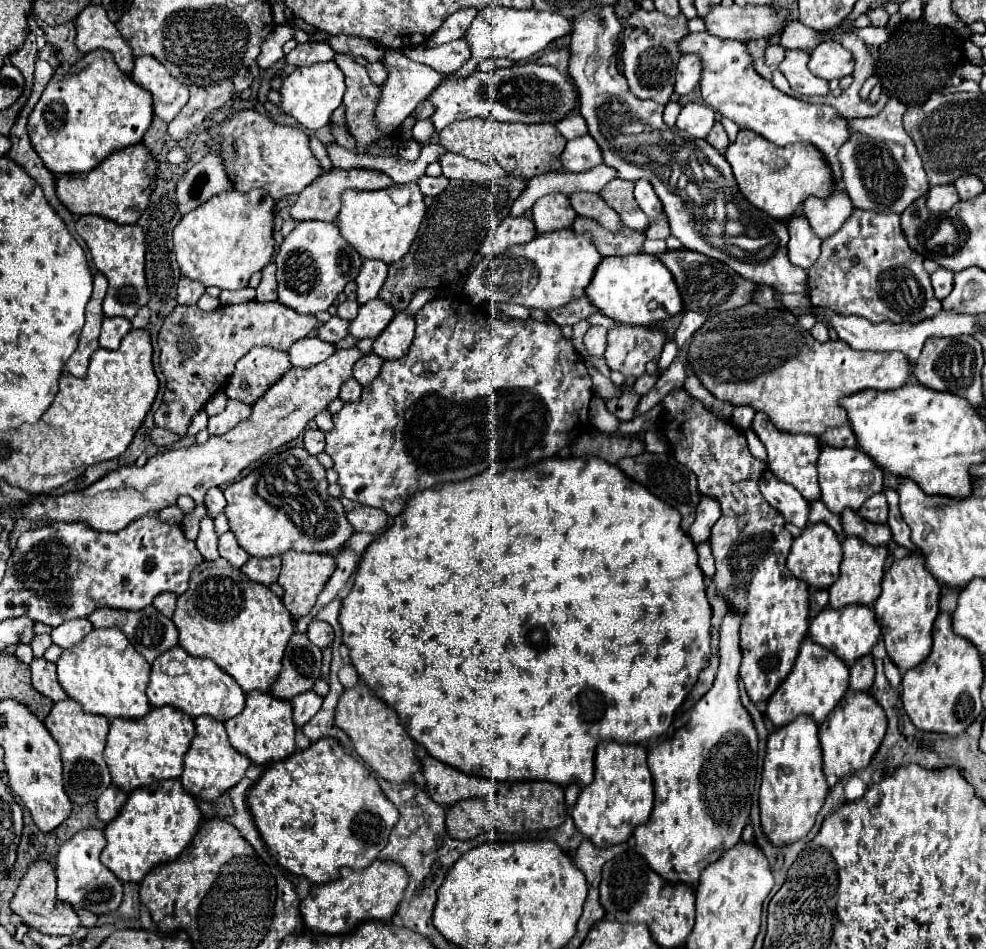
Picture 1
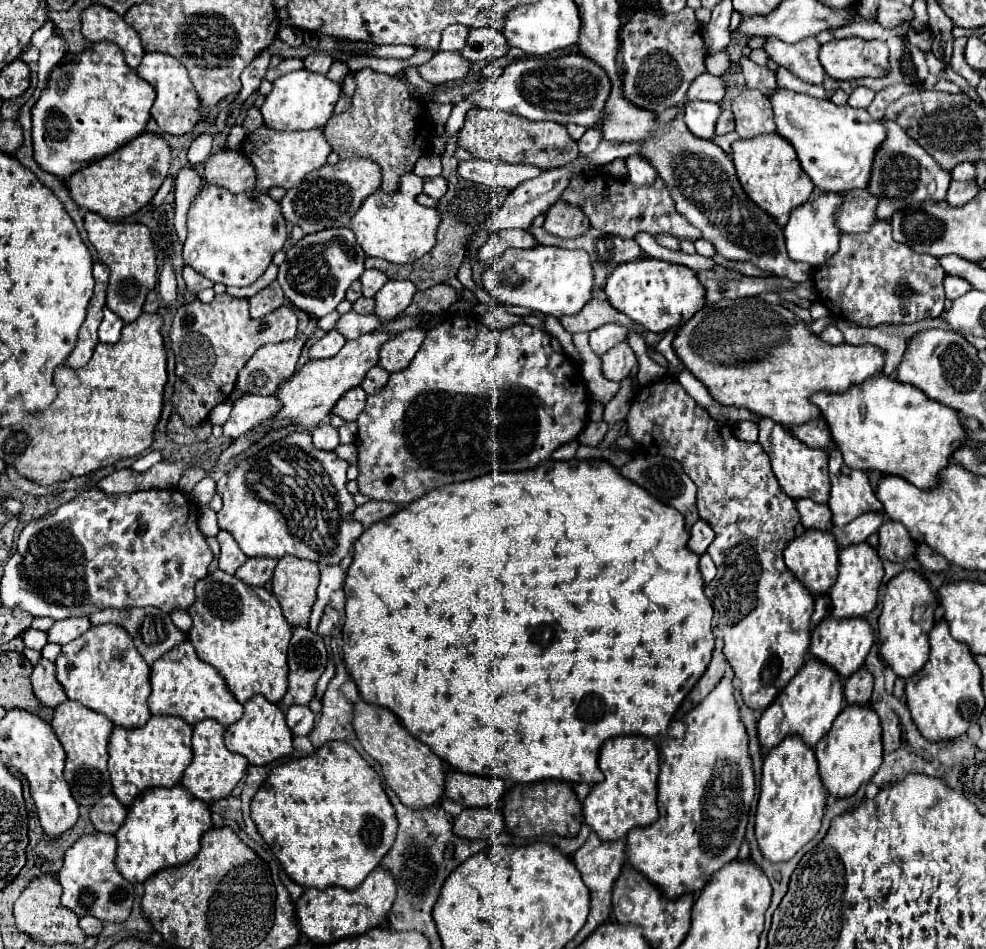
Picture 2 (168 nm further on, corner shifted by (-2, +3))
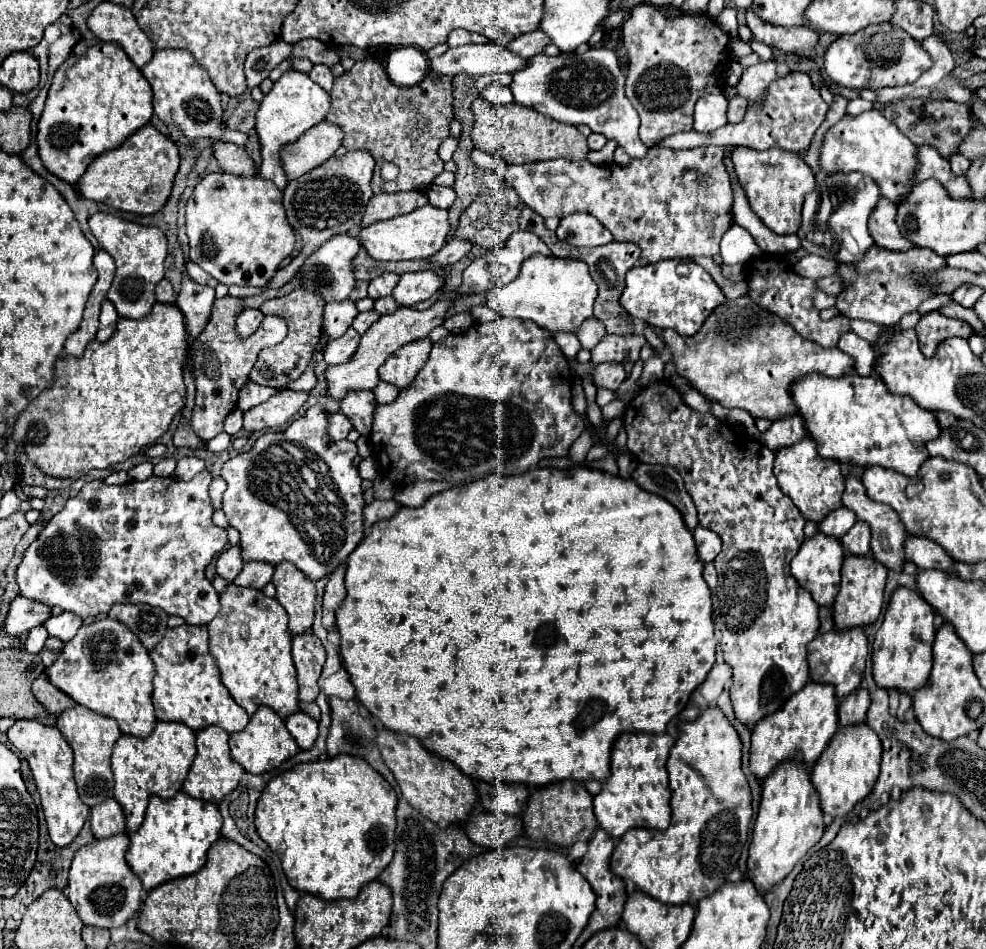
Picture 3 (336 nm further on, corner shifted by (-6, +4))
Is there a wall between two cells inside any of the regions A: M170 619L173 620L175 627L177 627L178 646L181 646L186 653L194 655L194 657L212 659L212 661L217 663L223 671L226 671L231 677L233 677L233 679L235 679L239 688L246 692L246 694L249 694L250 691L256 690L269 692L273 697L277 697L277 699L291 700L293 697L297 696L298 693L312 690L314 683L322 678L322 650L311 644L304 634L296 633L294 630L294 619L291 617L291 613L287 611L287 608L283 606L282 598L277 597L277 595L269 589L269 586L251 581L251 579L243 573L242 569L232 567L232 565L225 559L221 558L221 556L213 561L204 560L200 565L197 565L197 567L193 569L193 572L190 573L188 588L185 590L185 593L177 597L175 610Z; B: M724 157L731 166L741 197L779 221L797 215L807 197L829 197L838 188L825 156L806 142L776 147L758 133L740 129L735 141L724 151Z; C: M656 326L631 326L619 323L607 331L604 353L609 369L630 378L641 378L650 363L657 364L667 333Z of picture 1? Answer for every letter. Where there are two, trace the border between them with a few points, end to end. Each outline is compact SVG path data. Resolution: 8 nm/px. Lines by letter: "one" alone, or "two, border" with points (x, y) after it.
A: two, border (295, 631), (286, 642), (280, 670), (267, 689), (268, 691)
B: one
C: one

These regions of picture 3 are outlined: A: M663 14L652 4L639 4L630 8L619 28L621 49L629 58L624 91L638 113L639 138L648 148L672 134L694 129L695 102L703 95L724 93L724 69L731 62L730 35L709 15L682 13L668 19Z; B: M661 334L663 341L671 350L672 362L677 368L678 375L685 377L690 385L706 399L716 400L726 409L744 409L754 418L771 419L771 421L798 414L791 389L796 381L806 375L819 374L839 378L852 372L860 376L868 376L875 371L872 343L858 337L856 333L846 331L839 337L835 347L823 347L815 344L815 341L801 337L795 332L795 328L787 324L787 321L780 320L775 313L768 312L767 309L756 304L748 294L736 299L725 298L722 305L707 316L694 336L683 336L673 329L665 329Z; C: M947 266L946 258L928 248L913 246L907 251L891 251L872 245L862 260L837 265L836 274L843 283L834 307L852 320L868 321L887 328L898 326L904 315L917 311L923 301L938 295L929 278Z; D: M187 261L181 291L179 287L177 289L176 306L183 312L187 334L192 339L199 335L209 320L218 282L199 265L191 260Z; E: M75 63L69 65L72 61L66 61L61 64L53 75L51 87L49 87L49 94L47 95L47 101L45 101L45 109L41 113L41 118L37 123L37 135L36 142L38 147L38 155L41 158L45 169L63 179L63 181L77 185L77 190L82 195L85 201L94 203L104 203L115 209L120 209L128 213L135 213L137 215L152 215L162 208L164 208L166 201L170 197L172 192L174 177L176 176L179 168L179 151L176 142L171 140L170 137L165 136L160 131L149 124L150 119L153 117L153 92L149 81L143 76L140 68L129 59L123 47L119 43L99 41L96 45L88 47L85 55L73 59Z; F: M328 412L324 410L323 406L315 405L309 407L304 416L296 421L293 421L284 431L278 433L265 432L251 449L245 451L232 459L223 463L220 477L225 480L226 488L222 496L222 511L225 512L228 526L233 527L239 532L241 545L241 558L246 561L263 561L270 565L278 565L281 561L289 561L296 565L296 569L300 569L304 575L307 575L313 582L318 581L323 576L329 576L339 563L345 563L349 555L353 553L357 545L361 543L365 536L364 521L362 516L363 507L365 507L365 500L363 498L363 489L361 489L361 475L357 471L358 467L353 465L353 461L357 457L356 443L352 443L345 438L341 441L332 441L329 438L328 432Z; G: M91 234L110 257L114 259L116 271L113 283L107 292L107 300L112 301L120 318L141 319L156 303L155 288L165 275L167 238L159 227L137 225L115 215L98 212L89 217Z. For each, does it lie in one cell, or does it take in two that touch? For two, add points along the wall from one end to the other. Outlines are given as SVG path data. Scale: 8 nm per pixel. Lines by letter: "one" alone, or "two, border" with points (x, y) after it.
A: one
B: two, border (835, 346), (855, 361), (855, 371)
C: one
D: two, border (184, 273), (194, 282), (214, 288)
E: two, border (148, 124), (133, 132), (115, 148), (101, 152), (86, 167), (77, 184)
F: one
G: one

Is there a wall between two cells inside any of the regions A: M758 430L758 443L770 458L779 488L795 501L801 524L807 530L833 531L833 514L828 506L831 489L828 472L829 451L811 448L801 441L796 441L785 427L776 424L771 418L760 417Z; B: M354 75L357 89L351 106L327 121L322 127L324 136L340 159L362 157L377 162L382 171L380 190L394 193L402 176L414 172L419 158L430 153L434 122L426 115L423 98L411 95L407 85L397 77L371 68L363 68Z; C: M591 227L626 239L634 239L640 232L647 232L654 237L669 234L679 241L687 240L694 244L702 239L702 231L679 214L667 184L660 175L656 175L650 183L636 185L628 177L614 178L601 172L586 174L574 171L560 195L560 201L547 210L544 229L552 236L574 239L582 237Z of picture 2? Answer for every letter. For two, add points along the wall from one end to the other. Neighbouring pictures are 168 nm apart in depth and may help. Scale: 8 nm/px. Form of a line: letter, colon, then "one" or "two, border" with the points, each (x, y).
A: two, border (793, 500), (808, 498), (827, 504)
B: one
C: two, border (560, 201), (567, 201), (576, 205), (592, 226)

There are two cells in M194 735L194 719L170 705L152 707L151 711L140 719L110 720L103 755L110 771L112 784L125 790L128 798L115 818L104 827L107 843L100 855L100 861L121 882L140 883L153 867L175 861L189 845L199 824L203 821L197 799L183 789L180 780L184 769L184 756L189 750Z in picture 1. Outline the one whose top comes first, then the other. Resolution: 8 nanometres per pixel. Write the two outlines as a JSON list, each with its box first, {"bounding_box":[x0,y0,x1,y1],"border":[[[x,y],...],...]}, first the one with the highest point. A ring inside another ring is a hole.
[{"bounding_box":[103,707,195,793],"border":[[[152,707],[140,719],[110,720],[103,753],[112,784],[126,793],[162,779],[180,779],[184,769],[184,756],[195,735],[194,719],[175,707]]]},{"bounding_box":[100,779,203,883],"border":[[[162,779],[128,794],[127,802],[112,821],[106,823],[107,840],[100,861],[121,882],[140,883],[158,865],[179,858],[203,821],[196,798],[183,789],[180,779]]]}]

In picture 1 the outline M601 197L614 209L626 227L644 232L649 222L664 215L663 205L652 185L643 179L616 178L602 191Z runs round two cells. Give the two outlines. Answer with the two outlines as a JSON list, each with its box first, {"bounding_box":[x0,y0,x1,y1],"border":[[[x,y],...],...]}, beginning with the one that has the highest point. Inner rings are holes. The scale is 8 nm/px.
[{"bounding_box":[600,179,649,232],"border":[[[613,179],[600,191],[600,194],[607,205],[619,214],[624,226],[634,231],[644,232],[647,230],[649,220],[635,200],[634,181]]]},{"bounding_box":[634,179,664,222],"border":[[[643,179],[634,181],[634,196],[637,204],[644,211],[649,222],[664,215],[663,205],[657,197],[652,185]]]}]

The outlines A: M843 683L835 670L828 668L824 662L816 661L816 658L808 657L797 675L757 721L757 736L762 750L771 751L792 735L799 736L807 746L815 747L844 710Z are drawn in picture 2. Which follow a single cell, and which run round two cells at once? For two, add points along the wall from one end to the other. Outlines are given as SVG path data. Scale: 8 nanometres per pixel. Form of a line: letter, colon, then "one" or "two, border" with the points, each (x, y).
A: one

